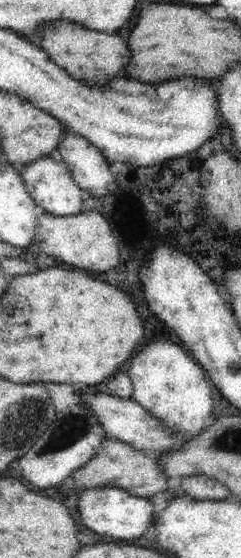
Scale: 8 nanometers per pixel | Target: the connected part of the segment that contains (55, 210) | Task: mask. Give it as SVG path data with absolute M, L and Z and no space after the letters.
M58 155L41 156L39 160L25 164L20 174L27 193L31 196L33 203L39 206L41 212L54 216L74 216L81 212L81 206L88 201L83 191L75 185L70 168Z

